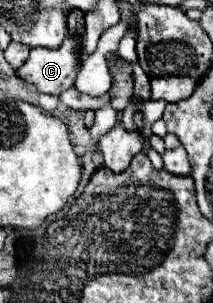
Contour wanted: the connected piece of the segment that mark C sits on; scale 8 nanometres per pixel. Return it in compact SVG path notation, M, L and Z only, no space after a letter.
M68 36L58 50L32 48L28 60L16 70L18 78L34 84L42 94L62 94L74 86L76 74L82 64L78 38Z

